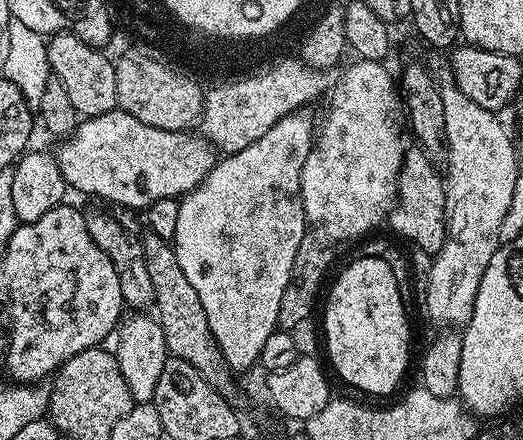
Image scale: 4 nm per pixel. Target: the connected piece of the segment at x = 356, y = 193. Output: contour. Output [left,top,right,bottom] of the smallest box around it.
[301,58,407,239]

